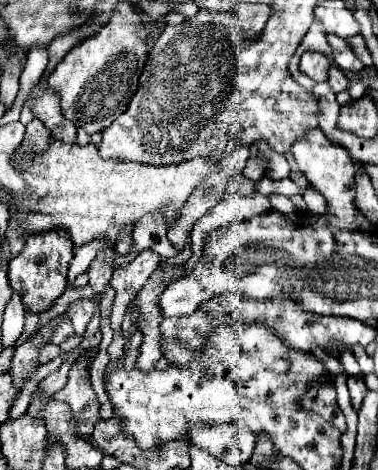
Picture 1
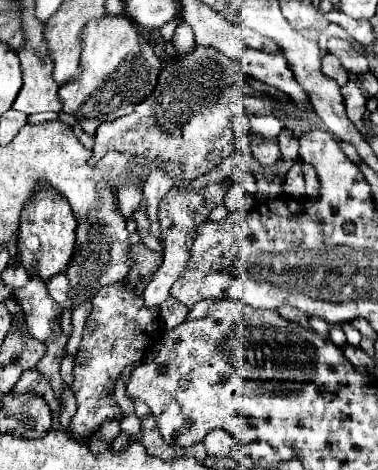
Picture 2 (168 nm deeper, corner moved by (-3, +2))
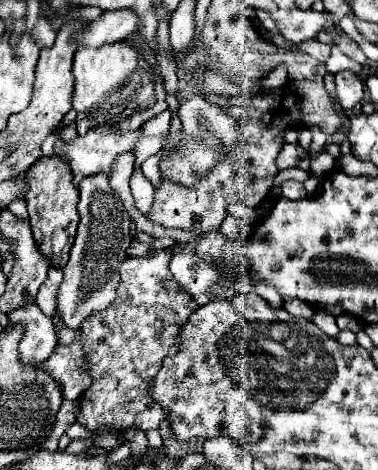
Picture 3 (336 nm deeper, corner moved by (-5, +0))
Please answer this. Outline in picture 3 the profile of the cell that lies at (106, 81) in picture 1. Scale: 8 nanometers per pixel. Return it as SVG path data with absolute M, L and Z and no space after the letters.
M126 42L104 44L100 48L78 48L74 54L74 110L78 112L78 134L84 136L90 126L106 124L136 130L142 122L166 110L164 84L156 70Z

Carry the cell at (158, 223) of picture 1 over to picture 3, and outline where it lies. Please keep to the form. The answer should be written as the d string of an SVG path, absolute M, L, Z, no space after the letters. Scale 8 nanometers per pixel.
M88 176L80 184L80 224L78 234L74 238L74 246L70 250L70 260L64 266L64 282L58 292L58 314L62 322L78 330L80 324L112 304L116 298L116 284L118 284L118 268L126 258L126 248L130 246L130 214L124 210L122 200L116 192L108 186L108 176Z

